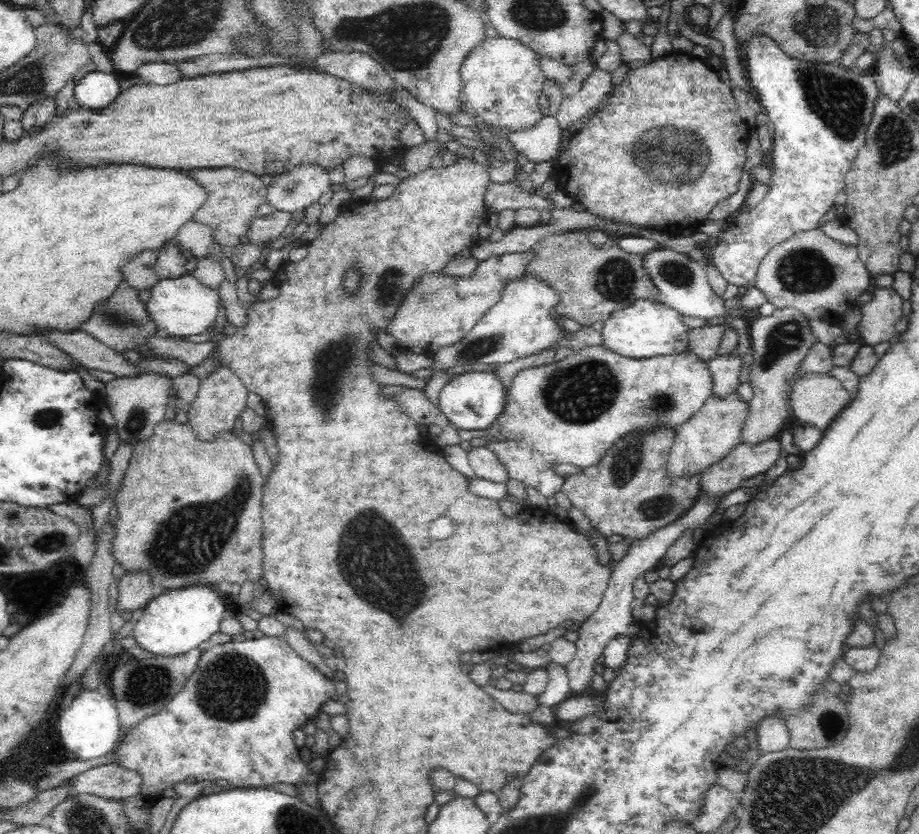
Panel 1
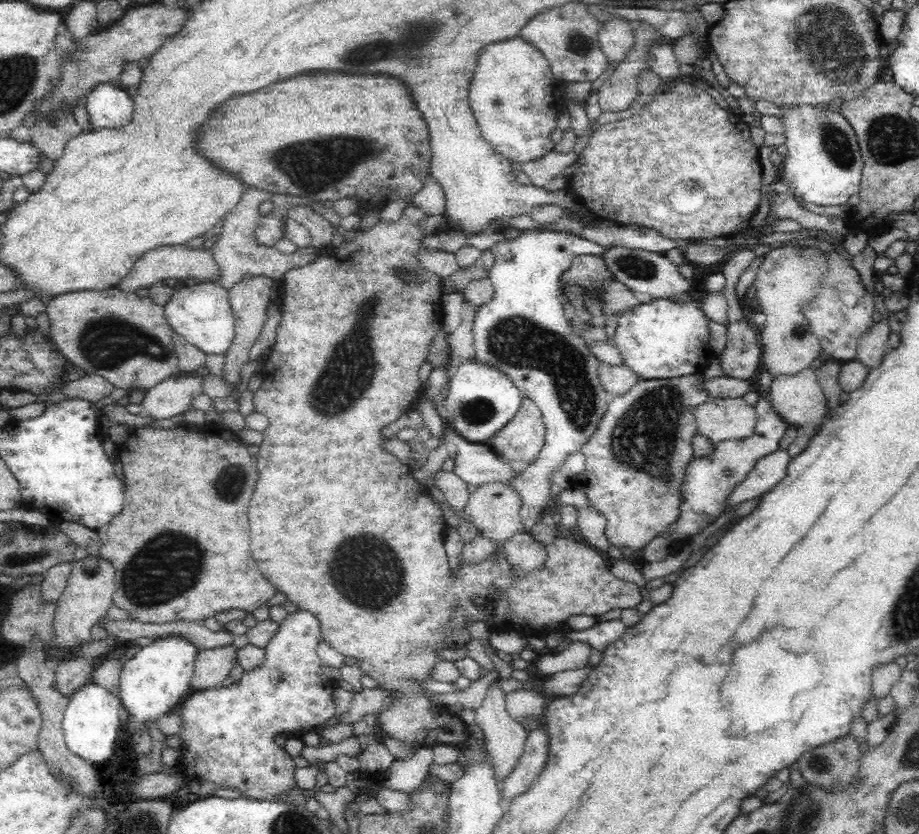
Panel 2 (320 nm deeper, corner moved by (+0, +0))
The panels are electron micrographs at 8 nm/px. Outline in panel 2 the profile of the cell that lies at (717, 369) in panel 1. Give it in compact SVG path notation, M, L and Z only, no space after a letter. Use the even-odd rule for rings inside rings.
M742 318L729 324L725 347L715 356L724 377L749 381L761 366L761 350L756 332Z

